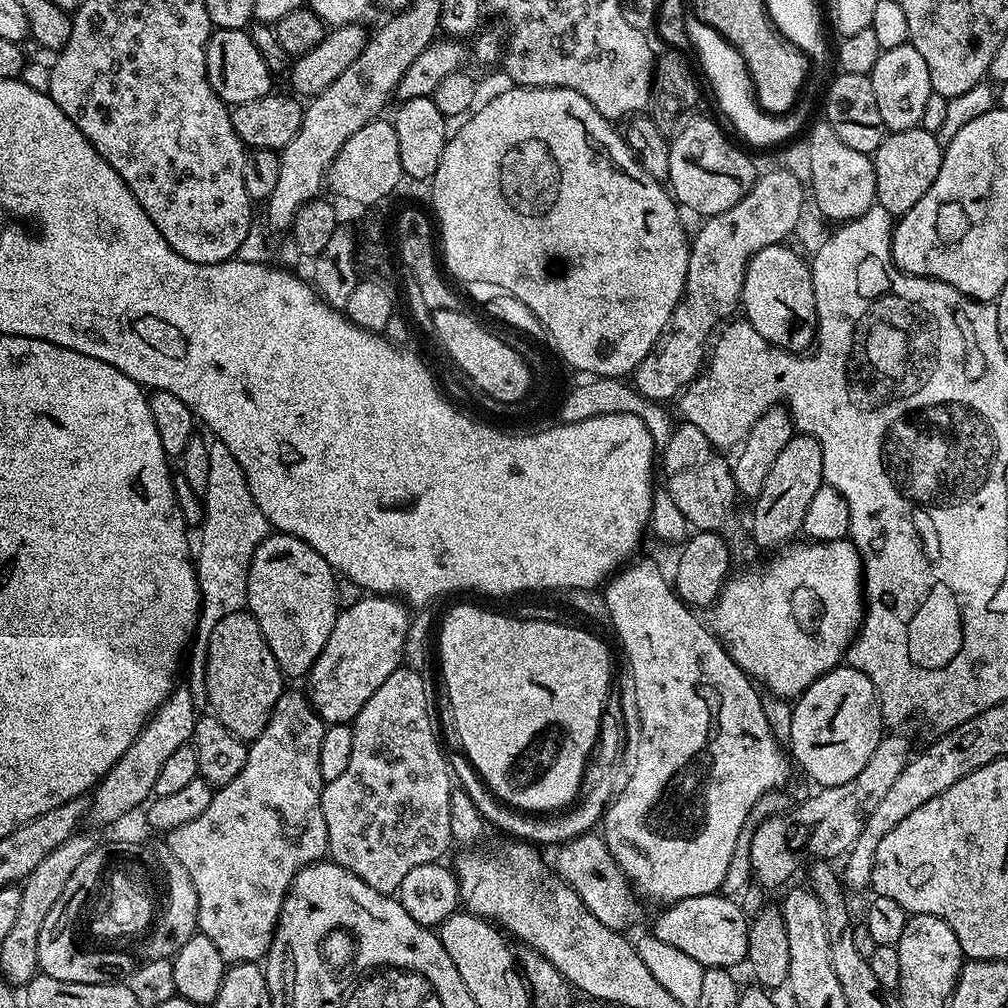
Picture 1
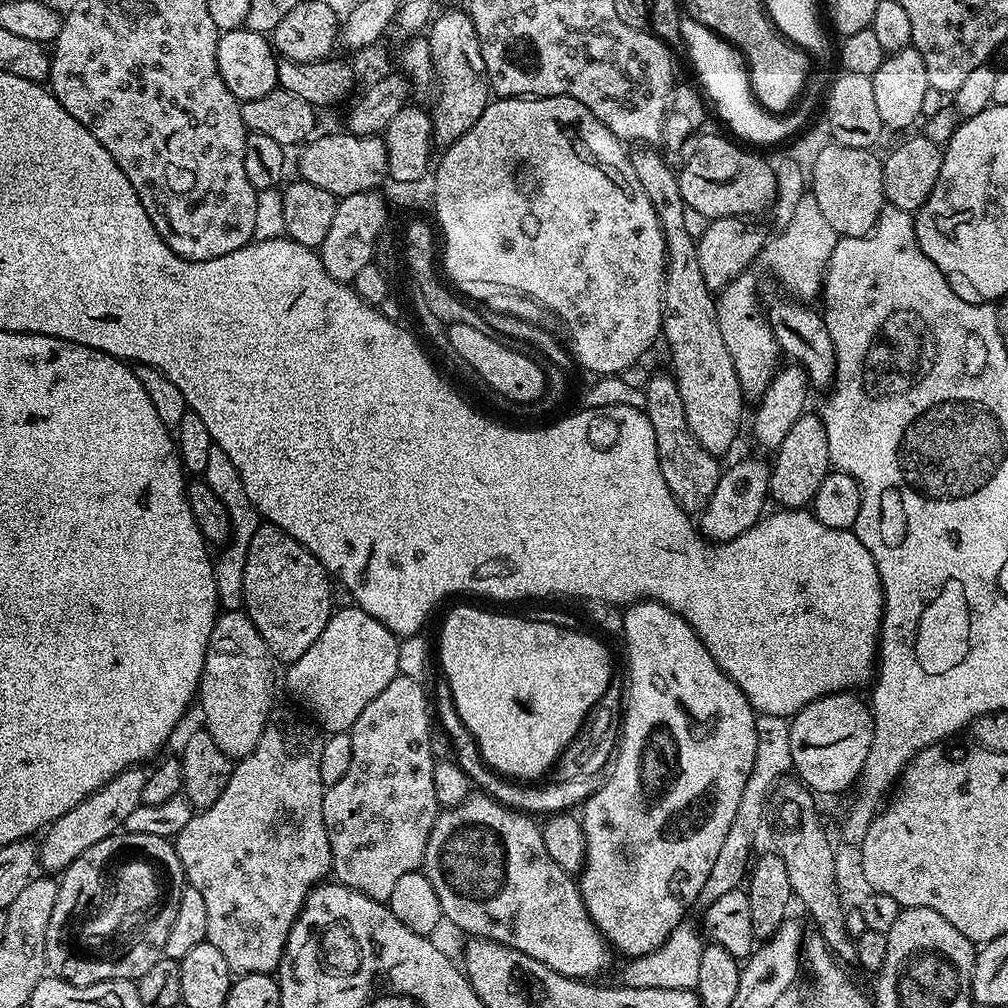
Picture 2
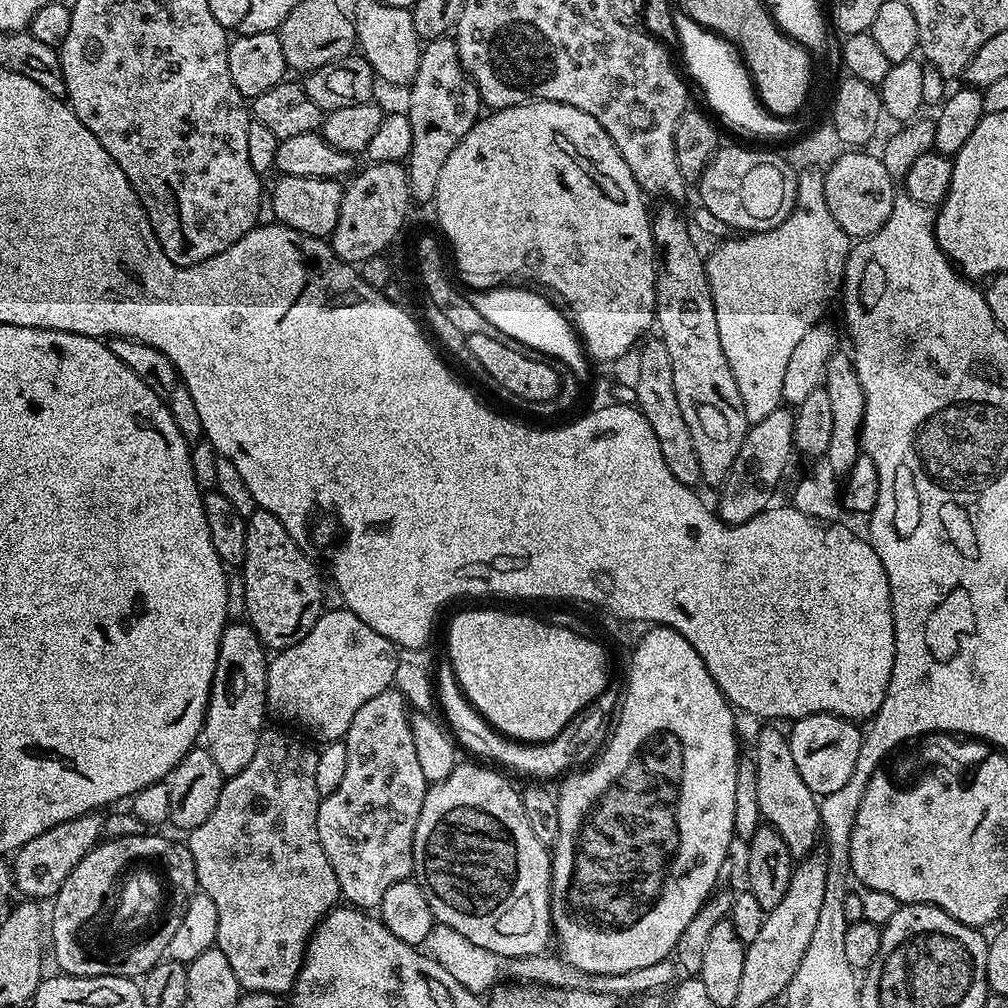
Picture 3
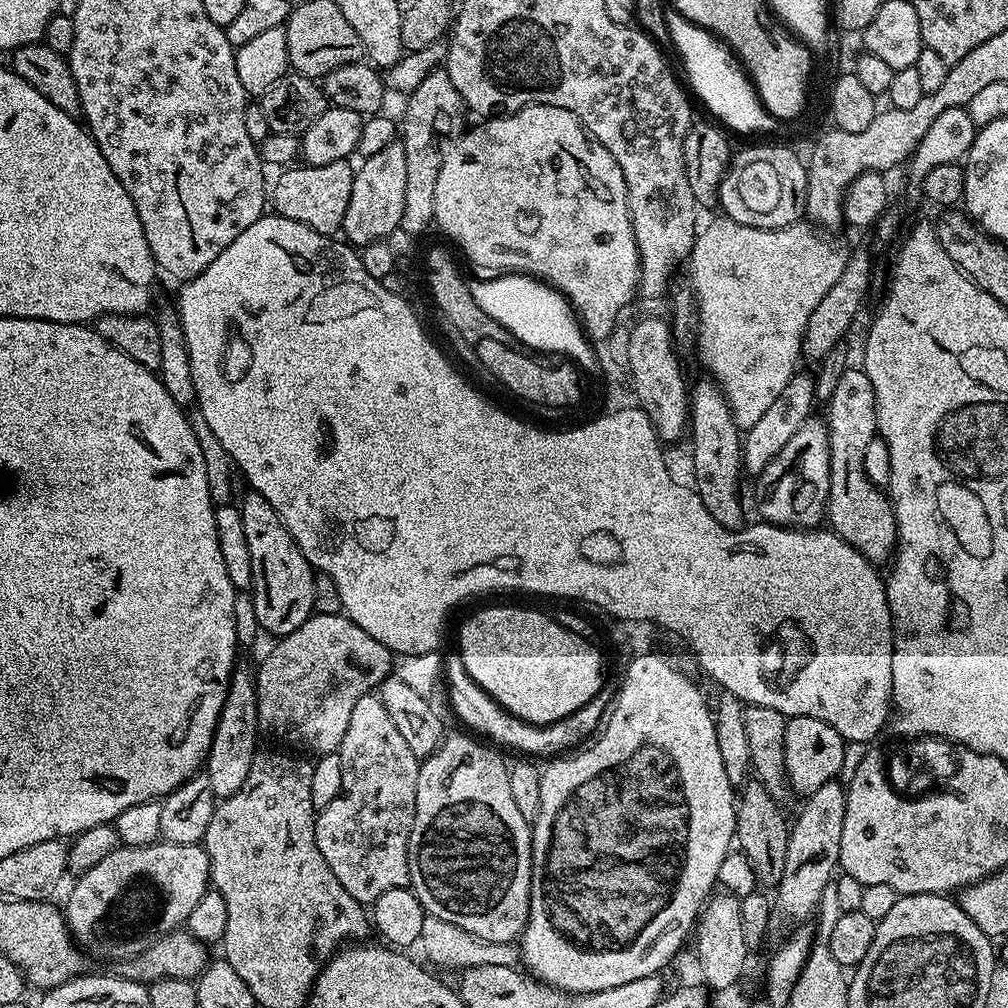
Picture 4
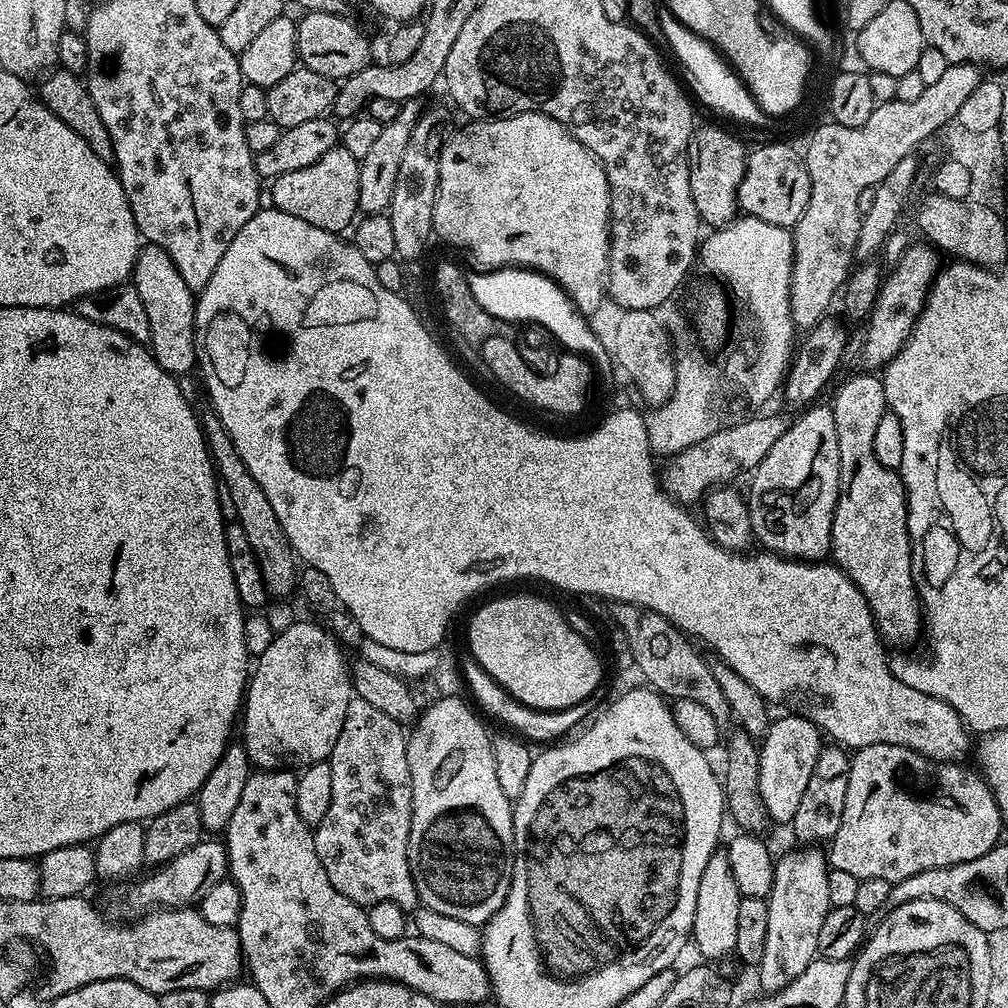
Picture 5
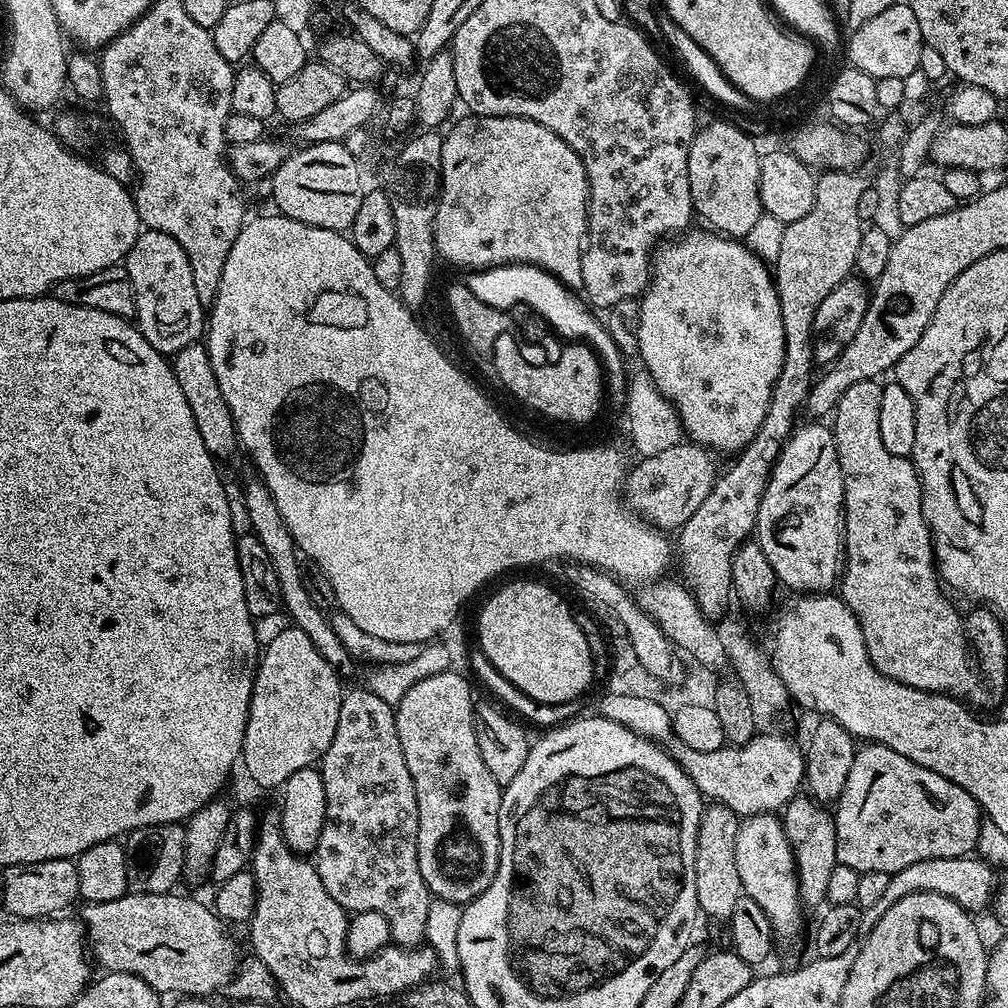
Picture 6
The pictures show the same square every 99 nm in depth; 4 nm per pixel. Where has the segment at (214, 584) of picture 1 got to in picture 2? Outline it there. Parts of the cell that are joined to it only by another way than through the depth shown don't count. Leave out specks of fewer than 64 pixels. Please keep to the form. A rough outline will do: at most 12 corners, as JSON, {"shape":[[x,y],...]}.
{"shape":[[226,452],[202,478],[224,503],[232,539],[213,563],[219,605],[239,611],[246,554],[262,518]]}

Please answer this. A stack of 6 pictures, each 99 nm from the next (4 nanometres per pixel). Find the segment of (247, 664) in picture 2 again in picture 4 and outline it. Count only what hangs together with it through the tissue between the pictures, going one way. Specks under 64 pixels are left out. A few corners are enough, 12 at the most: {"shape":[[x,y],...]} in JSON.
{"shape":[[237,667],[212,735],[213,797],[242,790],[258,745],[256,677]]}

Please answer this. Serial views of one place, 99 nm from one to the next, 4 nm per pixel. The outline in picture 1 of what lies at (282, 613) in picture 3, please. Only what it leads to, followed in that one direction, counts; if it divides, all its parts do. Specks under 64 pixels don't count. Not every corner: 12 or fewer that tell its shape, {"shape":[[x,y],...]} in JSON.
{"shape":[[273,531],[247,611],[285,677],[307,677],[338,615],[337,573]]}

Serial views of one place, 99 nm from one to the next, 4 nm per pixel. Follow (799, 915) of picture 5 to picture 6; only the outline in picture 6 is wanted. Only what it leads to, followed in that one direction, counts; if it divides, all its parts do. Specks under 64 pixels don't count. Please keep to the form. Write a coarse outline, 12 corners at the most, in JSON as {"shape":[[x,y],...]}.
{"shape":[[798,794],[782,810],[800,899],[825,903],[836,818]]}

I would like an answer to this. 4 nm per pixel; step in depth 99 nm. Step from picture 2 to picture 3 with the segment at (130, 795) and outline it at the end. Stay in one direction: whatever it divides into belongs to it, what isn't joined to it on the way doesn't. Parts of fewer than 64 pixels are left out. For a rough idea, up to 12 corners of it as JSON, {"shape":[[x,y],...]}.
{"shape":[[100,812],[30,838],[11,861],[24,898],[54,898],[104,836]]}

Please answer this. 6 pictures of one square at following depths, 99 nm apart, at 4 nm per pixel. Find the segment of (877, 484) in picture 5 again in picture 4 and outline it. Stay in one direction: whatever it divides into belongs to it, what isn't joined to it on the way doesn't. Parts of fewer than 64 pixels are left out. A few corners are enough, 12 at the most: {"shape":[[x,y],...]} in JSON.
{"shape":[[849,366],[826,402],[826,520],[877,566],[893,559],[892,501],[866,478],[877,439],[870,378]]}

